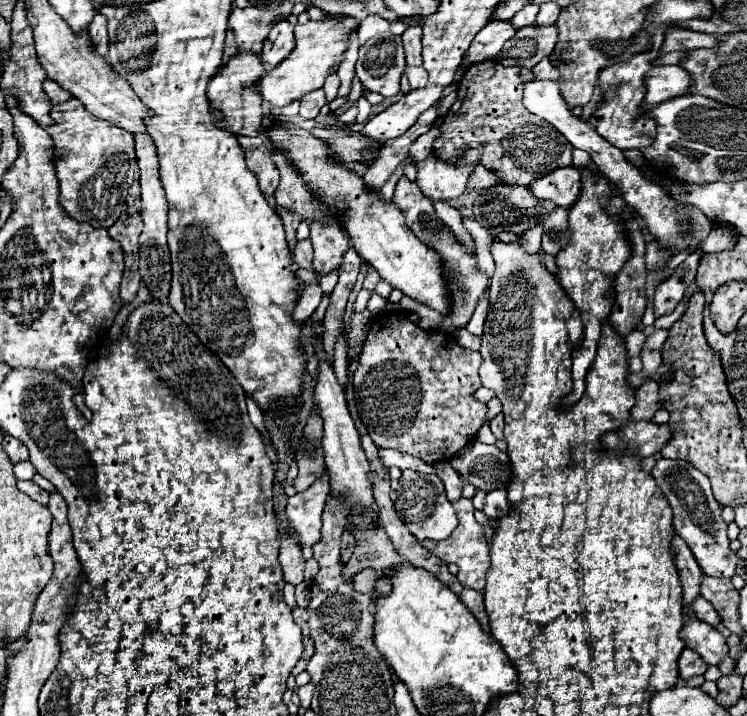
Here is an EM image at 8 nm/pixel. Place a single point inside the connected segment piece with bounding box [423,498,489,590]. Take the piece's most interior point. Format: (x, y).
(466, 547)

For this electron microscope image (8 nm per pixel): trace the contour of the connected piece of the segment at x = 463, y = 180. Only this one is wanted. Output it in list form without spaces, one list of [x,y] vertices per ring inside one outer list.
[[[481,146],[463,152],[457,162],[445,162],[435,154],[417,162],[417,186],[431,200],[453,200],[467,188],[467,180],[481,160]]]

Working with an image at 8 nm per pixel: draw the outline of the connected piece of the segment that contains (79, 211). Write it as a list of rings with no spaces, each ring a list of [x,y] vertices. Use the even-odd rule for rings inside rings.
[[[71,98],[65,104],[57,104],[51,108],[49,112],[53,124],[47,126],[45,130],[49,132],[49,136],[55,142],[55,172],[57,172],[57,180],[59,180],[59,204],[65,210],[67,216],[71,216],[77,222],[87,222],[93,228],[109,228],[113,226],[113,222],[121,216],[123,206],[125,206],[125,198],[127,192],[133,184],[135,178],[135,170],[137,170],[137,158],[135,158],[135,150],[133,150],[133,136],[107,122],[101,120],[97,116],[93,116],[91,112],[85,110],[85,106],[81,106],[81,102],[77,102],[77,98]]]

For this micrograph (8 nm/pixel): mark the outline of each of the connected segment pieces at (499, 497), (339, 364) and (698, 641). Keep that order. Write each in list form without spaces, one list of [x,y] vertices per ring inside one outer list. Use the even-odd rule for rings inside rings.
[[[491,490],[485,496],[485,504],[483,504],[483,512],[487,518],[499,518],[501,514],[509,512],[509,504],[507,504],[507,492],[505,490]]]
[[[341,332],[341,338],[337,340],[335,346],[335,376],[337,382],[341,384],[341,388],[347,388],[347,342],[345,342],[345,334]]]
[[[687,618],[681,638],[687,642],[687,648],[695,650],[711,666],[719,666],[719,662],[729,654],[725,638],[713,626],[701,620]]]

